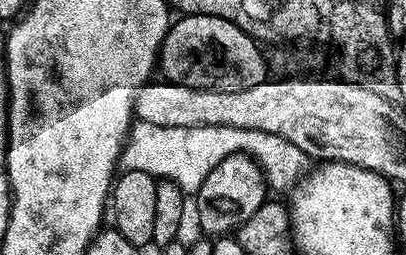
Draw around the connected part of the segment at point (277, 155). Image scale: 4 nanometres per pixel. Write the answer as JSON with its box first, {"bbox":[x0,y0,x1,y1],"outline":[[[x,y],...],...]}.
{"bbox":[119,121,309,192],"outline":[[[136,121],[127,133],[123,153],[119,156],[119,166],[123,170],[149,172],[157,180],[176,182],[185,192],[194,192],[201,188],[205,176],[209,176],[209,172],[213,172],[221,160],[234,154],[250,154],[260,163],[272,191],[286,191],[309,166],[307,155],[302,154],[296,146],[260,130],[228,126],[161,128],[157,124],[140,121]]]}

